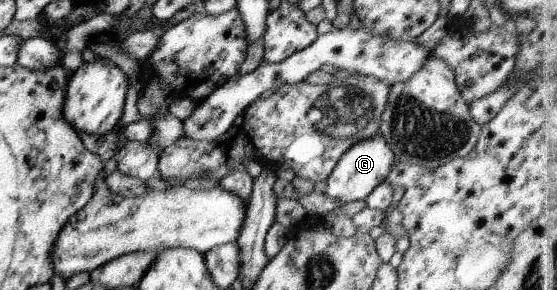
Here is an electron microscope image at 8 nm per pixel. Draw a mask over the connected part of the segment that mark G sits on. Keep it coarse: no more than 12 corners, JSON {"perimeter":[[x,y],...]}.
{"perimeter":[[381,134],[351,144],[327,176],[328,198],[365,199],[393,162]]}

